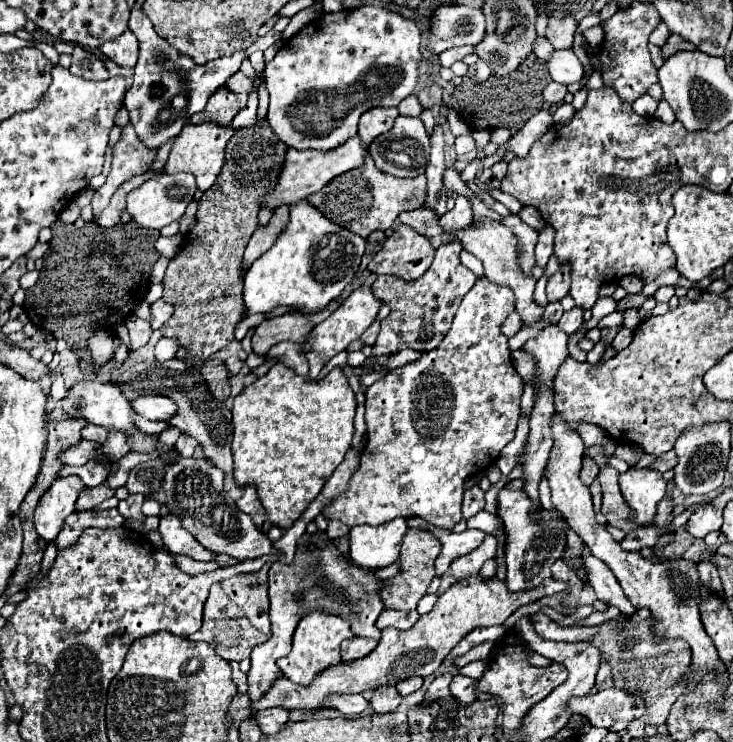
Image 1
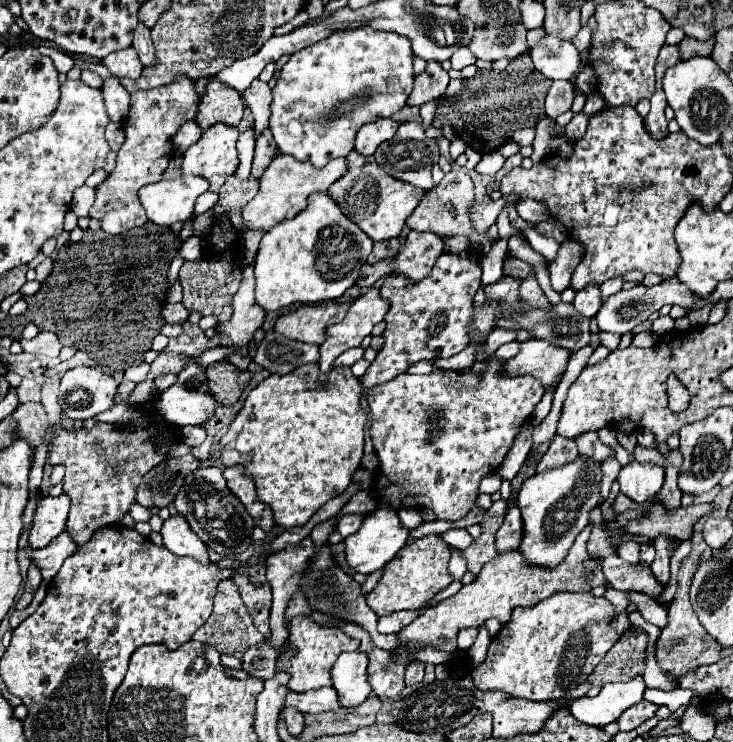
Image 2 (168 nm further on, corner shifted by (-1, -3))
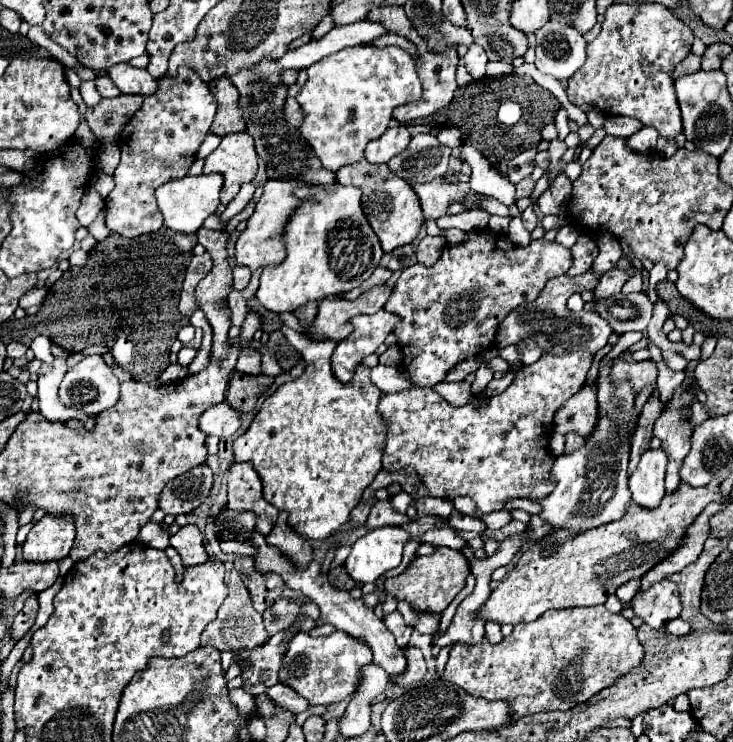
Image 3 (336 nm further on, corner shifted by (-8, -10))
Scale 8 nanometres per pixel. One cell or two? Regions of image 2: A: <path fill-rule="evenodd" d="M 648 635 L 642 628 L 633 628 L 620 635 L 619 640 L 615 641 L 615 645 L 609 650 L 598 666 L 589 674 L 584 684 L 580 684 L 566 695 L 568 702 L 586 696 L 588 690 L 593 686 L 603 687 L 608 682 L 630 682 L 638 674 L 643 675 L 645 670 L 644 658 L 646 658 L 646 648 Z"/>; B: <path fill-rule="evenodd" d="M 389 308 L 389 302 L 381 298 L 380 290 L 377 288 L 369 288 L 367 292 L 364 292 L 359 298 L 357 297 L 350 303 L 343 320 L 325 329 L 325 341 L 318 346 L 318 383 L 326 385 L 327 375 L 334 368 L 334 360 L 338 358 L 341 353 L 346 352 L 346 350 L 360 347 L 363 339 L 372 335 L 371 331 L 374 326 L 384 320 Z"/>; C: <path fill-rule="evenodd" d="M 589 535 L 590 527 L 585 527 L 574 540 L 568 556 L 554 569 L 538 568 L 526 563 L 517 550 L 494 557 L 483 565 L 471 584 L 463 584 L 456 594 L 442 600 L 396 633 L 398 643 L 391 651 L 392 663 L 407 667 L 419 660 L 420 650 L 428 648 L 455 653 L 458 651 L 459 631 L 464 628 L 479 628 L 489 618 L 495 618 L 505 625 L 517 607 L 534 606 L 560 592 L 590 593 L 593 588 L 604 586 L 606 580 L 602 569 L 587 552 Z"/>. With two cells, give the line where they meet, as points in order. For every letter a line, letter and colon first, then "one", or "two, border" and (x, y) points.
A: one
B: one
C: one

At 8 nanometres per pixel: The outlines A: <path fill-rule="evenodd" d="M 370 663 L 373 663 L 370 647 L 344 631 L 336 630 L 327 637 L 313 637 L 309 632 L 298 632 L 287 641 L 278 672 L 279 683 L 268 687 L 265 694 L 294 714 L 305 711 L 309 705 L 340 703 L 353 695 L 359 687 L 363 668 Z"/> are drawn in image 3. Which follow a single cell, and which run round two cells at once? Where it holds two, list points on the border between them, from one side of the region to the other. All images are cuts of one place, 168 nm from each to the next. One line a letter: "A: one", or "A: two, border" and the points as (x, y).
A: two, border (279, 683), (281, 682), (290, 687), (309, 704)

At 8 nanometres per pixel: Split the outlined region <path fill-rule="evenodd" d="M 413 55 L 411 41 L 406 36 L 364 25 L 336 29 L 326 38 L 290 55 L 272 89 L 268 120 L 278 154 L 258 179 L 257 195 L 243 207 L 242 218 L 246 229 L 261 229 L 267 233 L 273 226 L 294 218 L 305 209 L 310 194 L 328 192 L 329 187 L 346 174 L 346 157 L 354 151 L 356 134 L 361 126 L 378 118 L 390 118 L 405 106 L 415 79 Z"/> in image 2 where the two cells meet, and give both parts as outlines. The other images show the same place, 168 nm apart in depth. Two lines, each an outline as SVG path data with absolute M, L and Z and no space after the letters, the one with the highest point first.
M364 25L336 29L326 38L291 54L272 89L268 128L278 153L294 156L315 168L323 168L335 158L347 157L354 151L356 134L361 126L378 118L390 118L405 106L415 79L413 55L411 41L406 36Z
M278 153L265 172L261 175L257 195L243 207L242 218L245 228L250 230L271 230L283 220L294 218L306 208L307 199L314 192L328 192L336 180L342 178L348 169L346 157L335 158L323 168L315 168L306 162L300 162L294 156Z

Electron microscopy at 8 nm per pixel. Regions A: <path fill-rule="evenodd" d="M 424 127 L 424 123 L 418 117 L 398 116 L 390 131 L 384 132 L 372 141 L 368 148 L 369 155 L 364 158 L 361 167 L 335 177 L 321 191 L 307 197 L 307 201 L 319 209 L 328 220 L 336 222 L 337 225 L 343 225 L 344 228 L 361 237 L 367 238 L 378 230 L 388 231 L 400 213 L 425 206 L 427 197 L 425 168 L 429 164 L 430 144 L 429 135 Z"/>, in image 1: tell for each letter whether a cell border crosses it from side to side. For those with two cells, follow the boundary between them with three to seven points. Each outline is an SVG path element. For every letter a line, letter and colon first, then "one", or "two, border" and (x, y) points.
A: two, border (369, 153), (377, 168), (393, 176), (415, 177), (424, 174)

